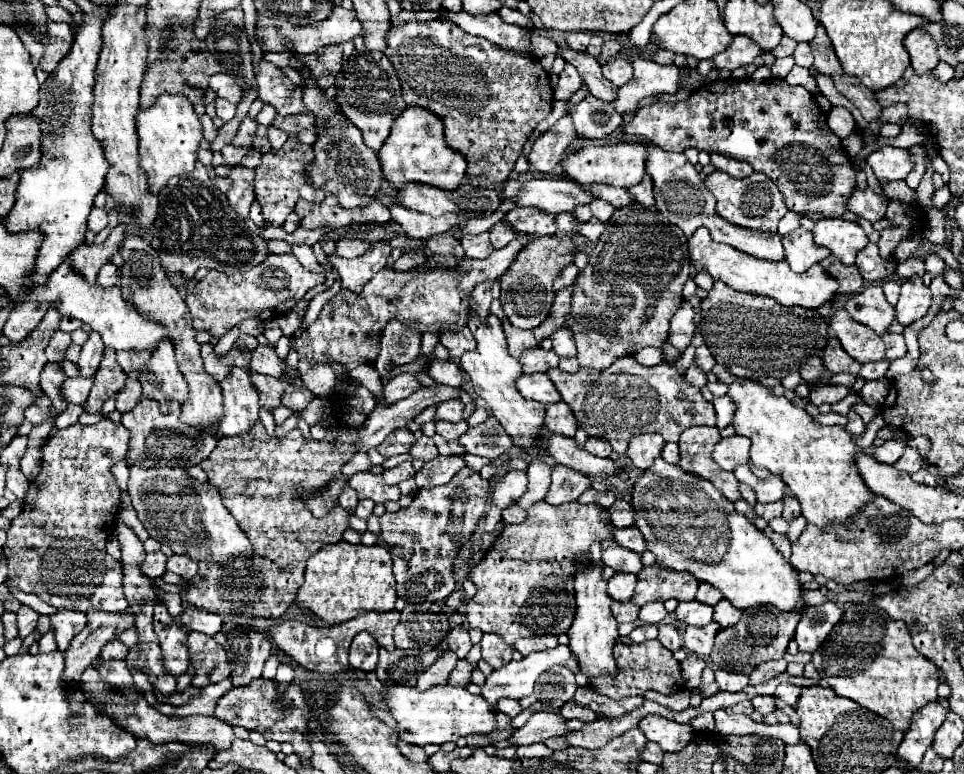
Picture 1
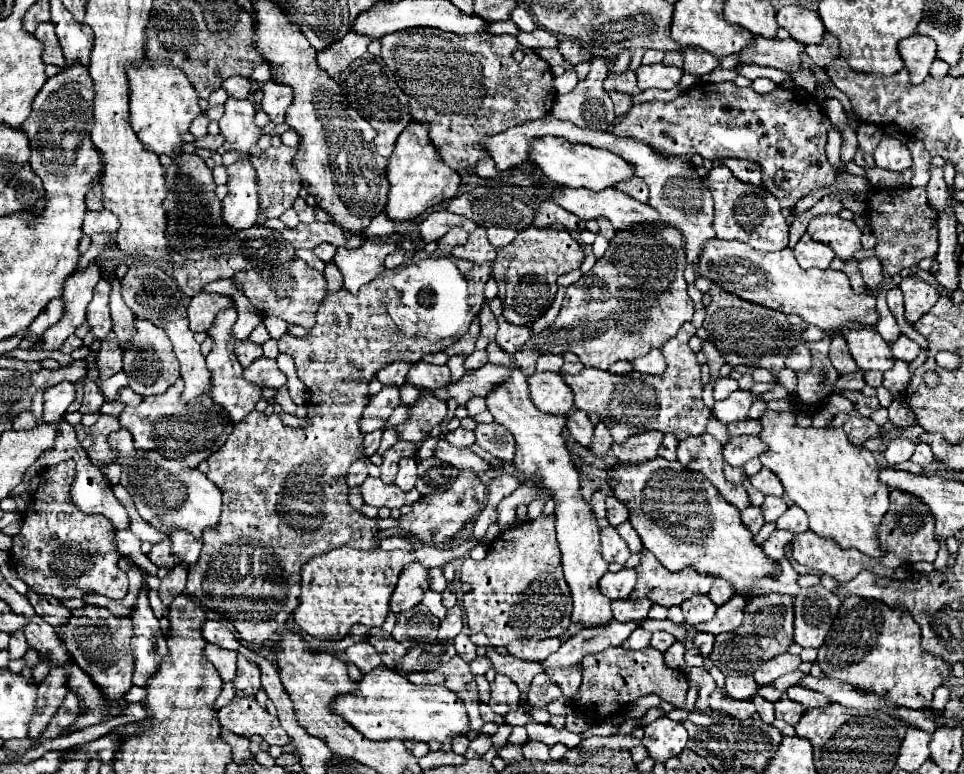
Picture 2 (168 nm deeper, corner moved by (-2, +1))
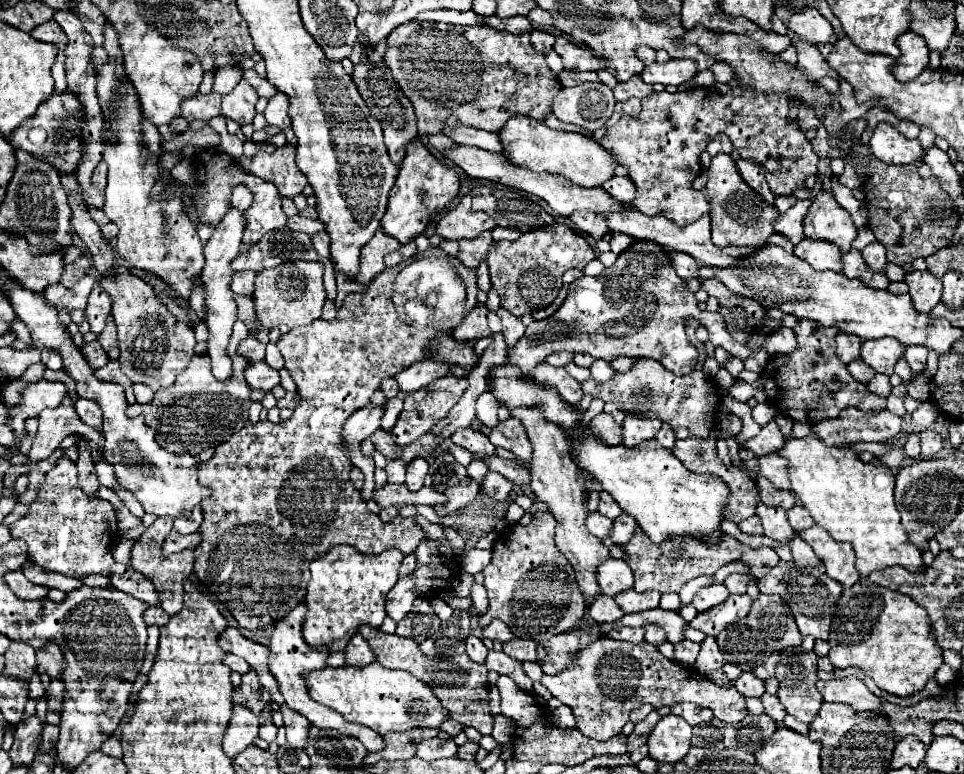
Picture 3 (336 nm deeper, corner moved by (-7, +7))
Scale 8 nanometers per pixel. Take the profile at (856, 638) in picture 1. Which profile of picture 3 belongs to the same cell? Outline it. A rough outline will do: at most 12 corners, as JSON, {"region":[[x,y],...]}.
{"region":[[859,581],[837,601],[835,669],[887,693],[943,665],[927,611]]}

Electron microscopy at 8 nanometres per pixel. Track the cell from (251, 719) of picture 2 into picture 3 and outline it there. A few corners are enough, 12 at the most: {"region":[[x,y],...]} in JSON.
{"region":[[235,705],[223,749],[235,757],[259,731],[259,715]]}

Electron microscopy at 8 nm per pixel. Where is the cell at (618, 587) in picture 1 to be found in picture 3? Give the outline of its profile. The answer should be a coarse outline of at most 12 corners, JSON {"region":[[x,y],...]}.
{"region":[[621,559],[597,567],[605,595],[633,587],[633,571]]}

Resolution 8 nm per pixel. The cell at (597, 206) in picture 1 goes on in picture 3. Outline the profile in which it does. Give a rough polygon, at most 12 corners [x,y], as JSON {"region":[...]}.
{"region":[[611,233],[611,251],[625,251],[633,239],[623,233]]}

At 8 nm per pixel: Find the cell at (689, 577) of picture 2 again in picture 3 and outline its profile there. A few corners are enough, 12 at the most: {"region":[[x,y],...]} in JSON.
{"region":[[637,529],[623,549],[635,591],[679,593],[687,581],[731,561],[765,577],[771,547],[729,535],[707,549],[691,537],[661,545]]}

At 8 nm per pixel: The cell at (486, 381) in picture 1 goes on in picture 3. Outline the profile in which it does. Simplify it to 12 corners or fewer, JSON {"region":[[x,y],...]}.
{"region":[[515,407],[533,447],[529,487],[557,519],[557,549],[581,595],[609,549],[585,527],[573,441],[537,407]]}

